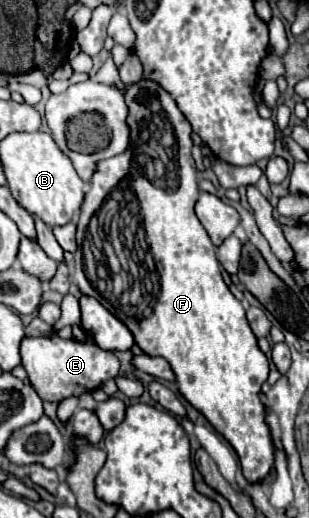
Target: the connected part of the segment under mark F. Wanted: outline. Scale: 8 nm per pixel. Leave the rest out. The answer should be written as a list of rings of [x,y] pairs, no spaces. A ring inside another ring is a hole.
[[[139,80],[135,86],[127,86],[125,102],[129,106],[131,146],[129,152],[101,160],[87,184],[83,212],[77,222],[77,264],[73,280],[83,294],[97,298],[131,330],[145,354],[161,356],[169,362],[183,398],[233,446],[247,482],[259,484],[273,472],[277,454],[265,404],[261,402],[261,386],[269,376],[269,360],[257,346],[243,304],[223,282],[215,246],[193,212],[199,188],[195,162],[191,158],[191,126],[175,100],[157,82]],[[145,162],[153,164],[153,174],[147,174]],[[167,178],[175,178],[175,190],[165,186]]]

